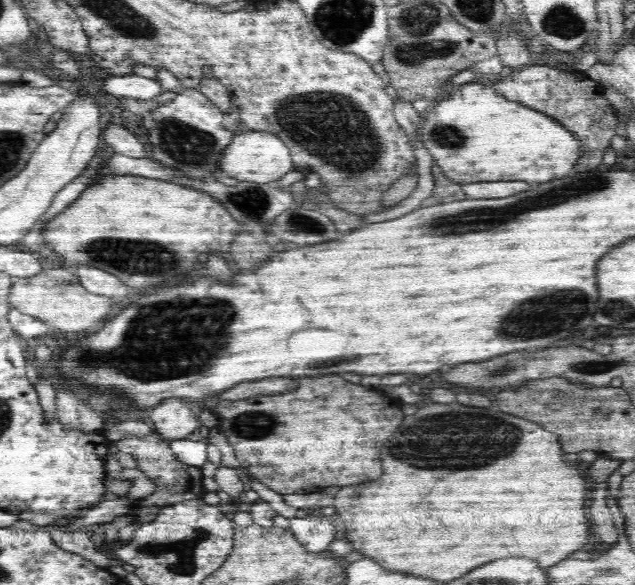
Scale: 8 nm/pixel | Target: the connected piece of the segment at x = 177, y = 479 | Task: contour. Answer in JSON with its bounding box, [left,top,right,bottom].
[116,435,206,525]

